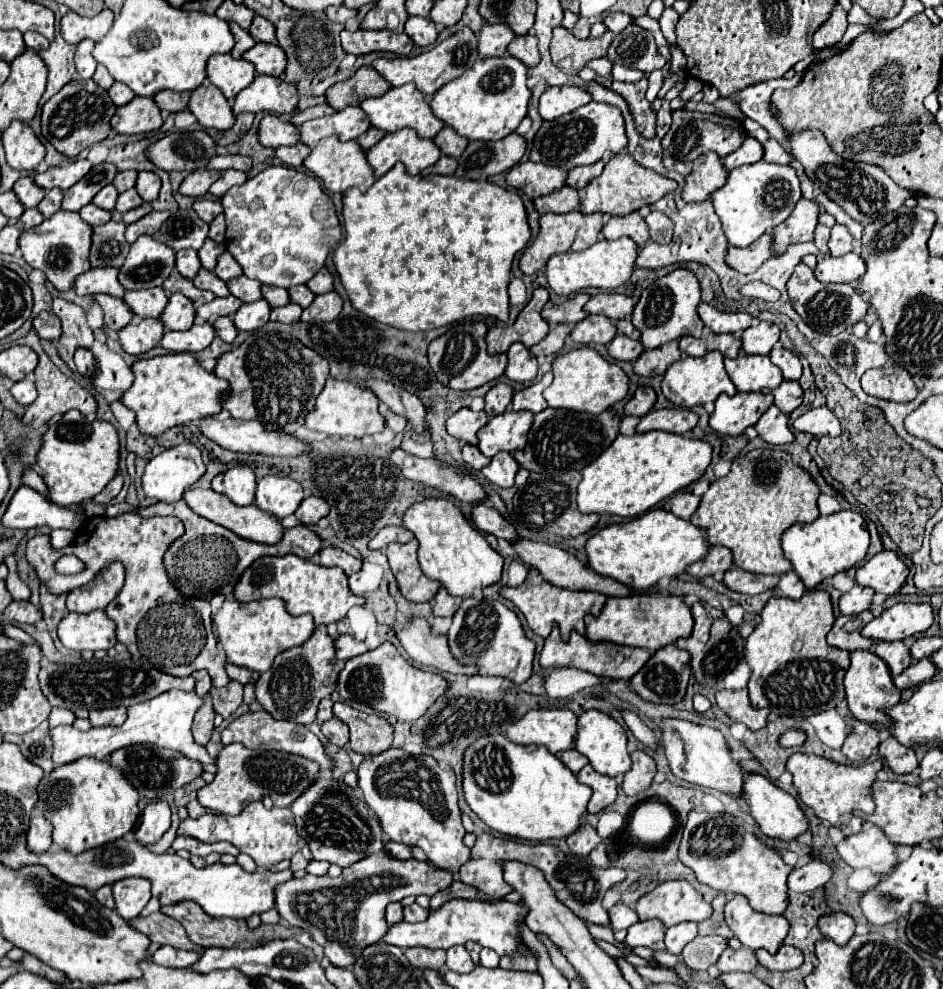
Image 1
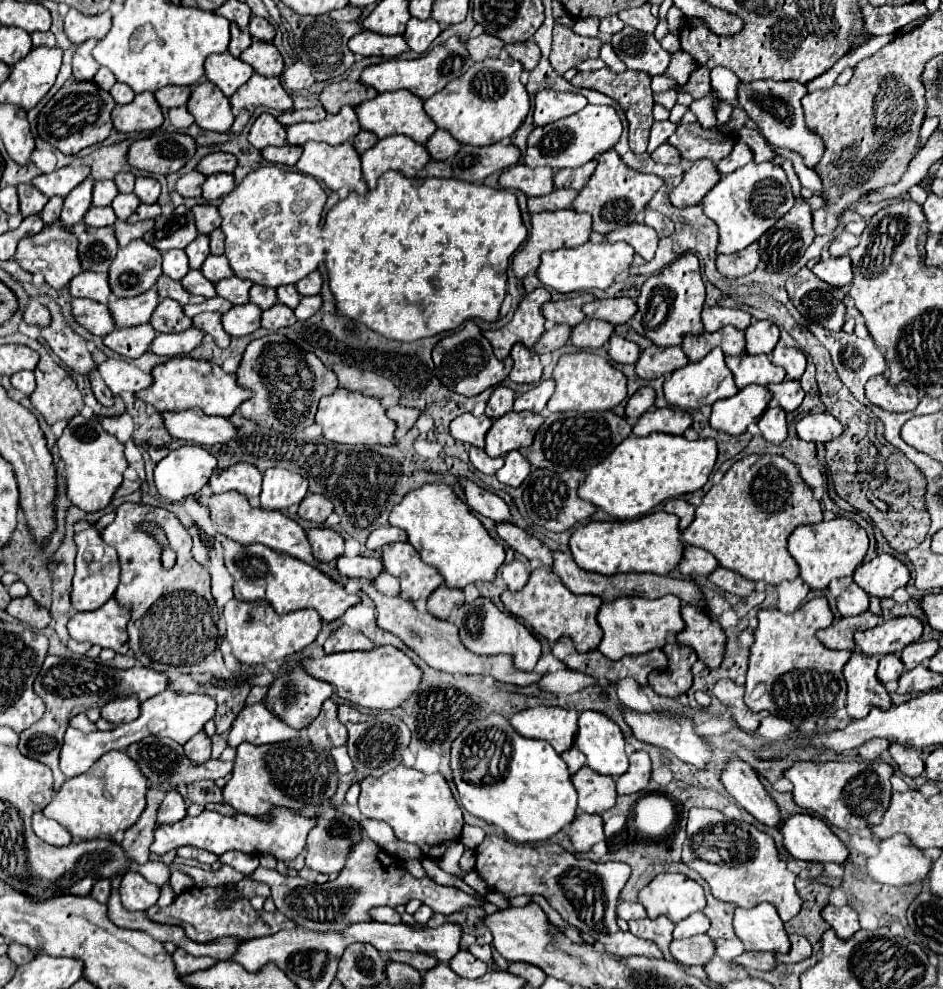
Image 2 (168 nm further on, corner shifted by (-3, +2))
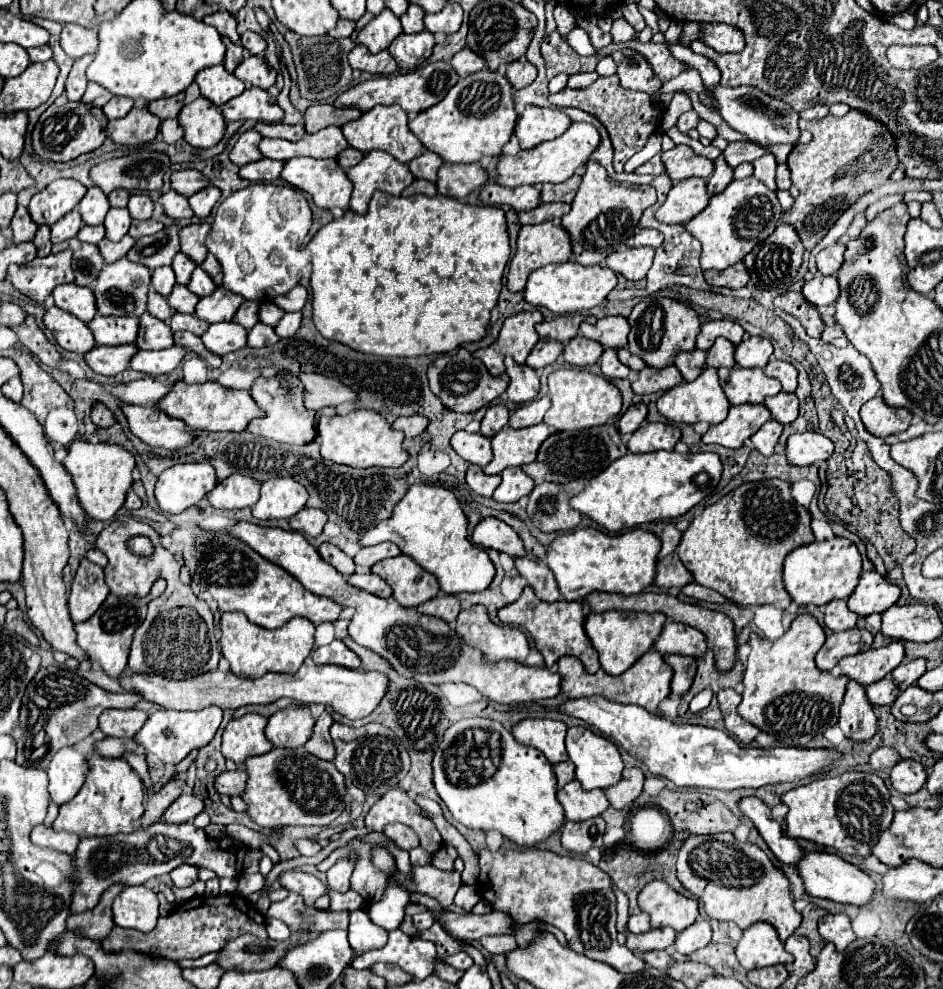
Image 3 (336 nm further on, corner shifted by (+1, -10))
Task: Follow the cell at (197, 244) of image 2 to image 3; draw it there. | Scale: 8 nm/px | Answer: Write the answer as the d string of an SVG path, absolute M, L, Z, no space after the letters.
M177 252L177 254L175 254L175 260L173 260L173 264L171 264L171 268L175 270L177 284L187 286L187 284L189 284L189 278L191 278L191 272L195 270L195 264L193 264L183 252Z

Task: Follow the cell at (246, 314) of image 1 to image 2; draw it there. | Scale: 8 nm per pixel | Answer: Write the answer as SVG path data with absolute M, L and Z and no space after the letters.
M243 304L233 306L227 314L223 314L223 328L229 336L247 336L255 332L261 324L261 308L255 308L255 304Z

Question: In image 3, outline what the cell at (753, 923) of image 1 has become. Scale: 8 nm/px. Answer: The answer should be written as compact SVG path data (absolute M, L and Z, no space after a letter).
M757 922L743 932L743 938L735 952L745 970L791 962L791 954L785 952L783 942L777 938L775 928L763 922Z

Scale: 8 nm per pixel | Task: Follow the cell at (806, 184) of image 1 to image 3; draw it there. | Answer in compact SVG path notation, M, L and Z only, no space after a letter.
M785 164L777 166L777 176L775 176L775 182L777 182L777 188L779 188L779 190L789 190L791 180L789 180L789 168L787 168Z

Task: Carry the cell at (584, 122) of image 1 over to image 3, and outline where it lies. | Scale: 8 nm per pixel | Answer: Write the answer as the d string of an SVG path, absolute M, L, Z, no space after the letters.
M575 122L569 126L569 130L549 142L543 142L531 150L521 150L515 156L501 154L497 162L497 180L499 186L507 188L517 188L523 184L545 184L545 182L563 182L575 174L577 168L585 166L589 154L599 146L599 132L595 126L585 124L585 122Z

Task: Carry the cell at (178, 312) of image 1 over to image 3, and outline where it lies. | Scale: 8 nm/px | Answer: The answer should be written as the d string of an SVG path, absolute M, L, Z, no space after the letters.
M149 312L139 318L139 334L135 340L137 350L163 350L173 346L173 330L169 324L157 320Z

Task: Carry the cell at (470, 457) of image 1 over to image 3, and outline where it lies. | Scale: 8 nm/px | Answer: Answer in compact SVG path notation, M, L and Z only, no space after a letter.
M471 464L469 470L467 470L467 484L479 496L491 498L493 492L495 492L495 488L501 484L501 476L487 476L481 466L473 466Z

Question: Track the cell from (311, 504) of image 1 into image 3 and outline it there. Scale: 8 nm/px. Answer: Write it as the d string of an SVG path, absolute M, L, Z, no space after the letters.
M303 508L289 520L291 528L299 530L305 536L319 536L323 532L325 522L327 522L327 514L323 514L317 508Z

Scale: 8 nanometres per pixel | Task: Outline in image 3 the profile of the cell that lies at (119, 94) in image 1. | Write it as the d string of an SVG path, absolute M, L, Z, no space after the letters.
M111 98L105 106L103 106L103 112L109 120L115 120L115 118L123 118L127 116L127 112L133 108L133 98Z

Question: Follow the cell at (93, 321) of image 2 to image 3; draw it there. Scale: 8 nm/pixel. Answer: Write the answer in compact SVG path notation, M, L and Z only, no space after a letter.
M51 306L43 314L43 324L47 330L51 330L55 342L71 352L85 354L95 346L95 340L87 328L85 322L71 316L69 312L59 310L57 306Z

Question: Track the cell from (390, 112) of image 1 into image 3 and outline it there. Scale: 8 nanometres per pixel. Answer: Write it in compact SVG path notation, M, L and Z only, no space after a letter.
M375 106L373 110L363 114L359 120L347 122L343 126L343 136L345 136L349 146L355 146L365 154L371 150L383 150L383 152L389 152L395 160L407 164L423 152L423 144L419 142L417 136L413 136L409 132L407 122L409 122L409 118L407 118L403 108L399 108L399 106Z

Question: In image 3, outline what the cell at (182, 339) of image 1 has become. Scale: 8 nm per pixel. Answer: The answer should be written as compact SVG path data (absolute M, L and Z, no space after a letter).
M171 346L165 350L139 350L131 358L129 368L149 374L149 376L161 376L169 374L177 368L177 364L183 360L185 350L181 346Z

